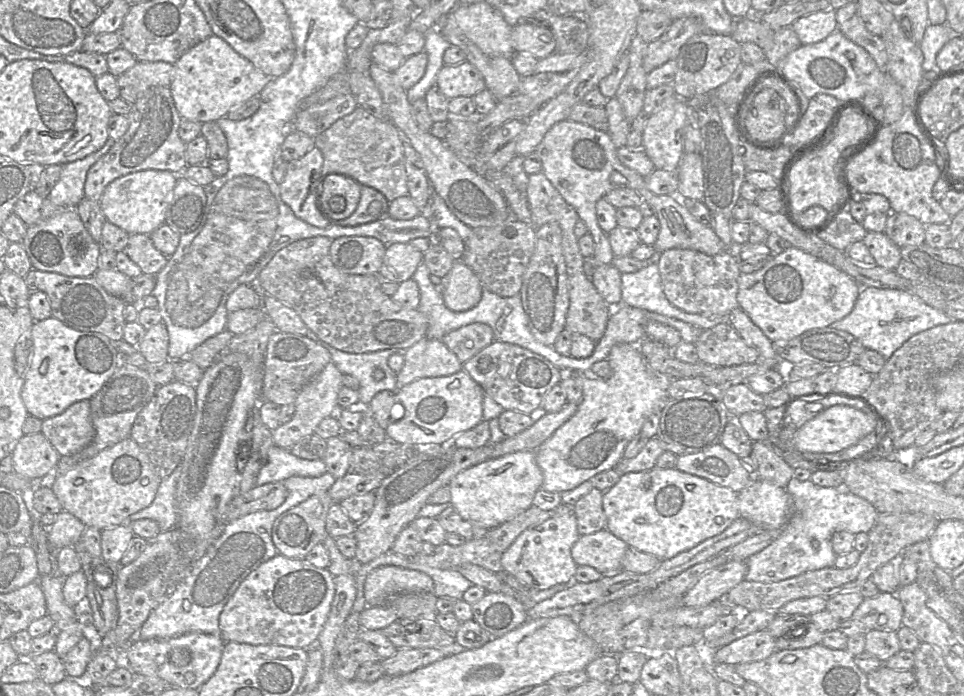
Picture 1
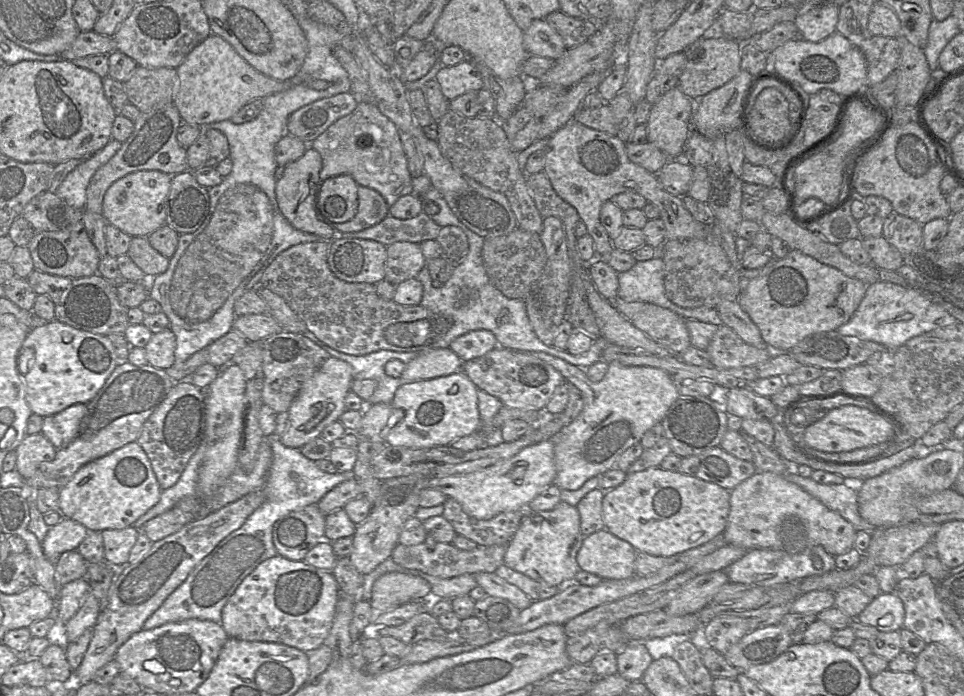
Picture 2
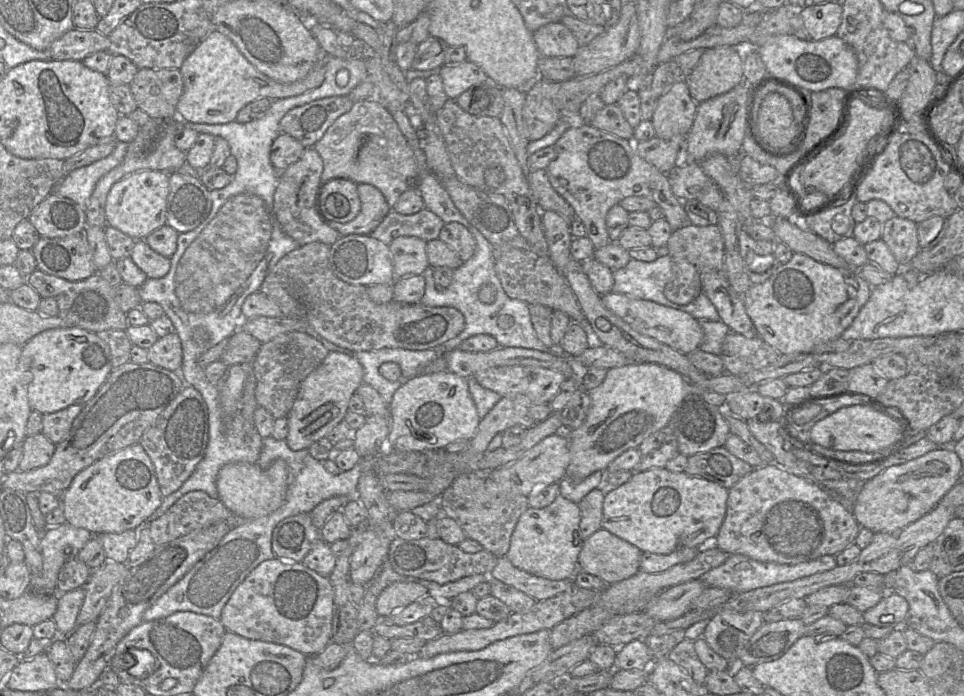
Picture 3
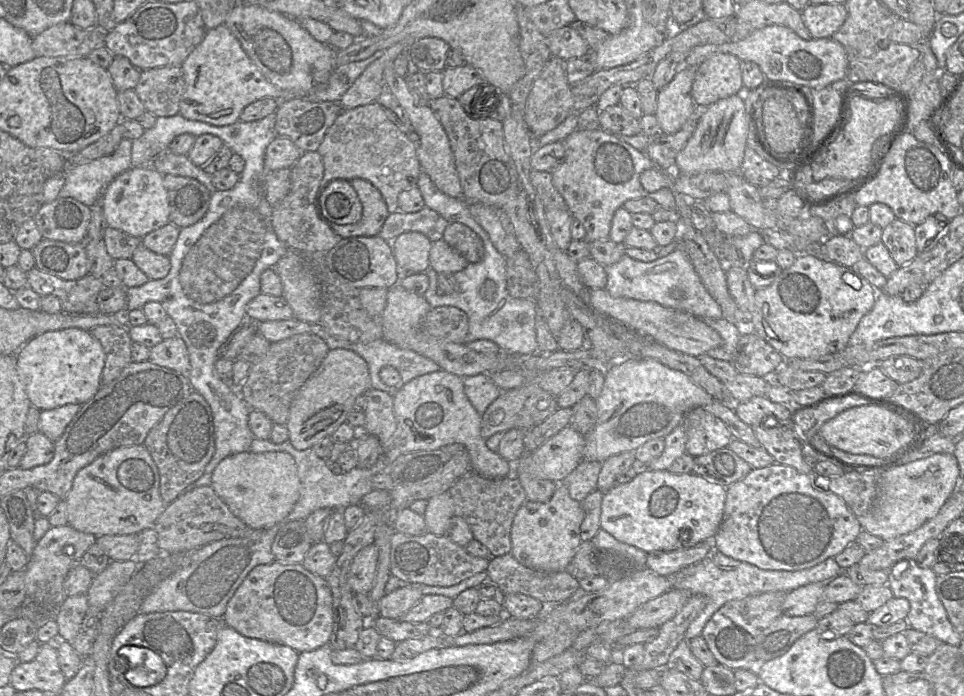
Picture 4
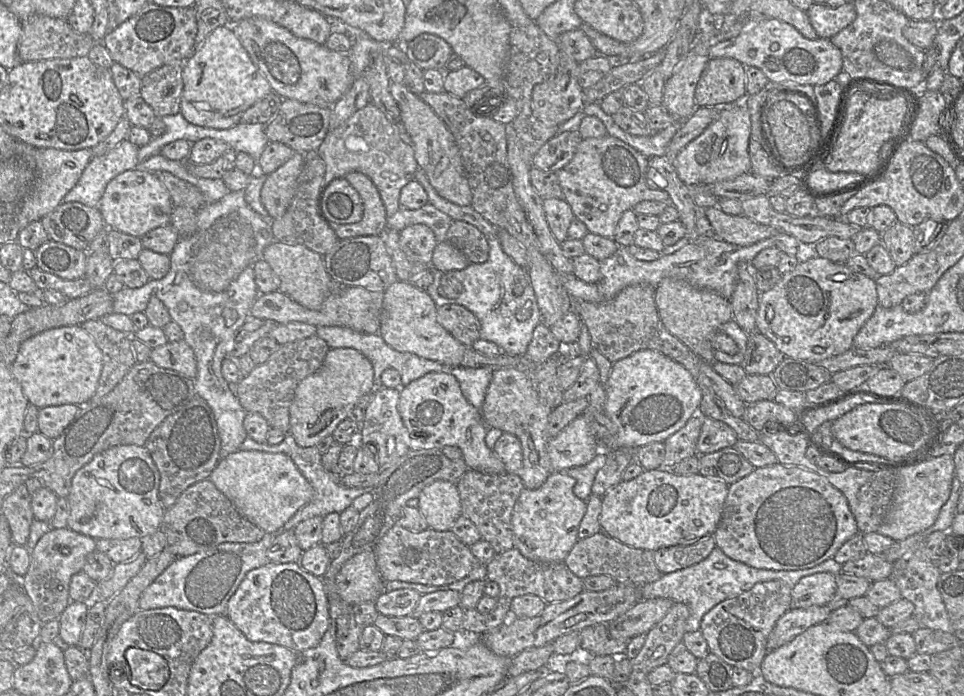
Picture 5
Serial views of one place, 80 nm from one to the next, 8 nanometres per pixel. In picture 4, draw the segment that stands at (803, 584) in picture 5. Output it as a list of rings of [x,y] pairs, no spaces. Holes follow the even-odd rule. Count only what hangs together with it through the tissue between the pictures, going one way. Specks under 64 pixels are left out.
[[[809,583],[788,592],[782,606],[782,614],[787,616],[813,614],[817,604],[822,601],[822,594],[826,583]]]

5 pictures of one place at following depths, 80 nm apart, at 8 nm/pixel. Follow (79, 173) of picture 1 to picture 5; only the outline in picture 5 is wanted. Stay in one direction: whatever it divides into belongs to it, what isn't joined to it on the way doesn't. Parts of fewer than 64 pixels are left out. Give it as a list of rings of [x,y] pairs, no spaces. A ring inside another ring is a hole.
[[[127,138],[106,154],[93,157],[77,184],[65,195],[63,202],[79,202],[99,209],[108,183],[117,175],[136,168],[138,149]]]

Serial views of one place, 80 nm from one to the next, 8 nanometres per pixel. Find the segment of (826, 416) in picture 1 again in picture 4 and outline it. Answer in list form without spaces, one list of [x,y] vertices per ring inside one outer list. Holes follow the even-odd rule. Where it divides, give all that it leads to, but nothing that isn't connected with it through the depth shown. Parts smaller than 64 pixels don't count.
[[[863,404],[849,408],[827,421],[822,425],[819,433],[829,445],[847,453],[888,458],[911,441],[914,427],[907,420],[884,407]]]

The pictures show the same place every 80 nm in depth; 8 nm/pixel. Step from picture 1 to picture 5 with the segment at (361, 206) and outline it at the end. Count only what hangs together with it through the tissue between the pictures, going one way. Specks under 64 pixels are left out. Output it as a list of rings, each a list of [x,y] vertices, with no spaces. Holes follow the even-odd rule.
[[[350,172],[345,178],[359,193],[363,202],[363,217],[355,224],[328,222],[339,239],[359,236],[382,236],[387,226],[387,215],[379,191],[372,180],[361,172]]]

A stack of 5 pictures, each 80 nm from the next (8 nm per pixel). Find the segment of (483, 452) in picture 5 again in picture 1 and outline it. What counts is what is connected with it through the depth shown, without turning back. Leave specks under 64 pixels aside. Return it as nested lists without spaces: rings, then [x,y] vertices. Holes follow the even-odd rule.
[[[463,369],[449,376],[417,379],[396,390],[395,400],[404,406],[405,414],[401,419],[389,423],[385,429],[386,436],[401,444],[450,444],[456,436],[483,420],[484,395],[482,387]]]

